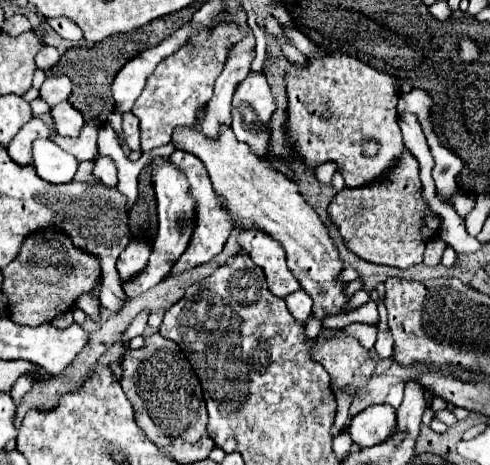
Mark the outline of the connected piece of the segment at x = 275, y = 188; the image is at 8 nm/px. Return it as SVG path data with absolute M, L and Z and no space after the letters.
M206 106L198 108L194 126L180 126L174 130L172 144L176 144L184 152L198 156L204 162L214 184L214 192L234 224L240 224L244 230L258 228L286 250L288 268L292 268L294 276L298 276L302 284L302 290L306 290L314 300L314 314L320 320L326 314L342 312L342 306L348 300L342 294L342 284L336 282L336 276L342 270L342 262L338 248L330 240L328 230L318 214L304 202L296 184L274 172L262 156L250 152L252 148L246 142L238 142L228 124L222 124L218 136L210 140L202 132L204 120Z

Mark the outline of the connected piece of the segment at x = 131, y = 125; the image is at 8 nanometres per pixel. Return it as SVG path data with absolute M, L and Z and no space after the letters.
M132 112L122 114L122 126L124 126L124 142L130 150L140 150L140 122Z

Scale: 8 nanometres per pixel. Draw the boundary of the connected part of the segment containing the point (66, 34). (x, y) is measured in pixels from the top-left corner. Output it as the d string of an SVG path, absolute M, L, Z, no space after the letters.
M52 18L52 20L48 20L48 24L62 36L62 38L66 38L66 40L80 40L82 38L82 30L74 24L74 22L70 22L68 18Z

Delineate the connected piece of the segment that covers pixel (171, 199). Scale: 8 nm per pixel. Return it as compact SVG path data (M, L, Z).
M154 158L150 164L154 166L152 180L154 180L154 192L158 202L158 230L154 236L154 246L146 268L122 285L124 292L131 299L156 286L160 280L168 276L172 264L186 250L194 230L194 204L190 204L190 196L186 196L186 180L182 180L182 174L174 170L174 164L170 164L168 158Z

